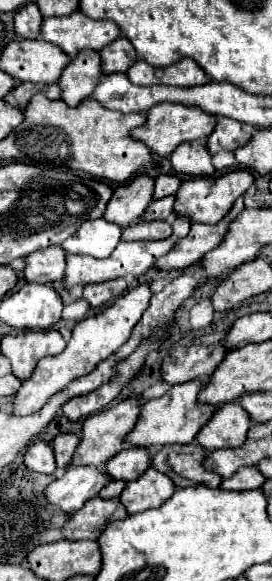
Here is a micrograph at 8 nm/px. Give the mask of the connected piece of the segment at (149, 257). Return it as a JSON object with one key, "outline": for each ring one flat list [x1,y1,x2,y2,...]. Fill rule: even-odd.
{"outline":[[176,214,174,222,172,222,172,236,166,238,166,240,158,240,158,242,120,242,112,256,110,258,104,258,104,260,98,260,98,258,92,258,92,256,84,256,84,254,68,254,66,256,66,276,64,276,64,282,66,282,66,288,72,288,76,284,92,284,92,282,106,282,106,280,112,280,112,278,120,278,120,276,140,276,144,274,146,270,150,270,154,266,154,262,168,254,172,250,172,246,184,238,190,230,190,224,192,220,188,216,182,216,182,214]]}

